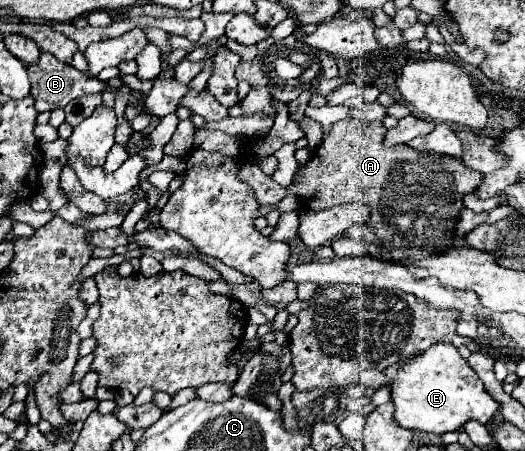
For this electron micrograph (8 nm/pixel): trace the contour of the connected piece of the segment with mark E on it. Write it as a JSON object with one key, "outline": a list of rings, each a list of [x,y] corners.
{"outline":[[[432,344],[420,356],[386,368],[384,374],[392,386],[392,402],[396,406],[394,420],[402,428],[446,434],[460,430],[468,420],[488,424],[500,410],[500,404],[484,390],[482,380],[452,344]]]}

